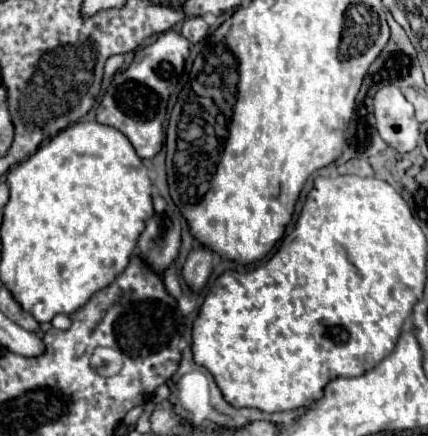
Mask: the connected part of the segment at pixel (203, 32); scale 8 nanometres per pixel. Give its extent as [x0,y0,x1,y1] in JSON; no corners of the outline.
[181,16,209,44]

